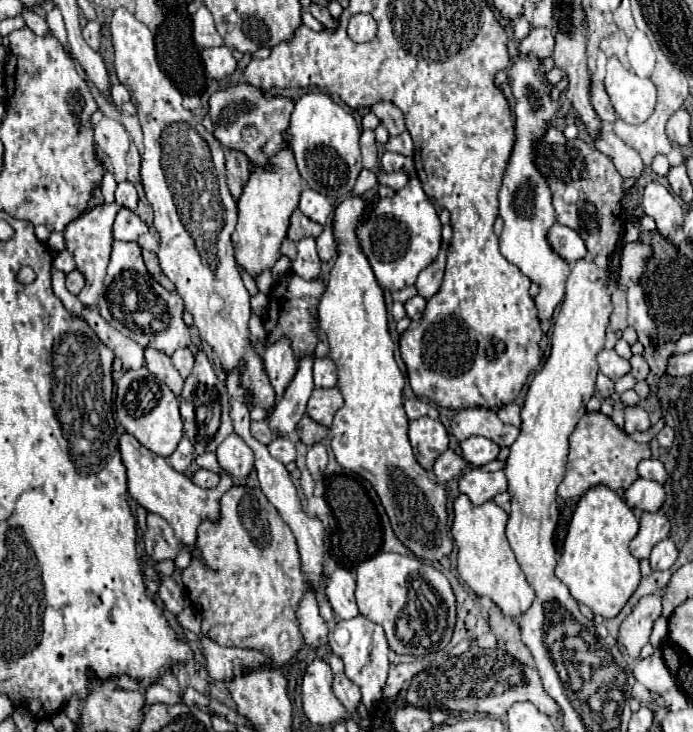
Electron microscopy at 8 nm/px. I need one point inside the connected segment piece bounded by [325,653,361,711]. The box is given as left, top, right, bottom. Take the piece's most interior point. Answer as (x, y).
(349, 694)

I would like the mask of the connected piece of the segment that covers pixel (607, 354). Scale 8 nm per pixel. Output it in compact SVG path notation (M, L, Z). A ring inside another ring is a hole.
M603 349L603 351L597 355L597 361L599 361L599 371L601 371L603 375L607 375L609 379L613 379L613 381L617 381L619 377L627 375L629 369L631 369L629 361L627 361L627 359L621 359L613 349L611 349L611 351Z

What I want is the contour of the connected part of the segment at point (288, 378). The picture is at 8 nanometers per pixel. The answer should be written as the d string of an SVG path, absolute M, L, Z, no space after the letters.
M279 339L275 345L271 345L263 351L261 359L263 359L265 373L275 389L275 401L279 401L283 397L287 385L293 381L293 377L297 373L297 361L291 353L289 341Z

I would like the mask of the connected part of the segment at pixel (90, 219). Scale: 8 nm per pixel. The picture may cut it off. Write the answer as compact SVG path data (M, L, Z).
M111 203L111 205L99 205L95 207L93 211L87 211L83 215L79 215L79 219L71 221L67 227L65 227L65 243L67 243L67 251L73 253L75 257L75 263L77 263L77 269L85 275L87 283L83 287L83 291L77 295L77 299L87 305L87 307L95 307L97 305L97 295L99 295L99 289L103 285L103 277L107 273L107 263L109 263L109 255L111 255L111 245L113 245L113 233L111 233L111 227L113 227L113 221L117 217L117 211L121 207L117 203Z

